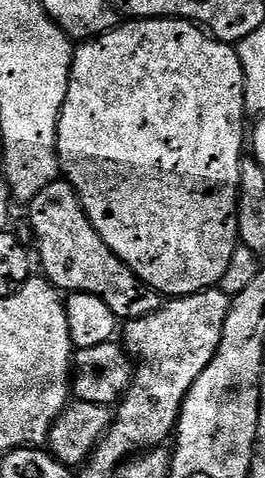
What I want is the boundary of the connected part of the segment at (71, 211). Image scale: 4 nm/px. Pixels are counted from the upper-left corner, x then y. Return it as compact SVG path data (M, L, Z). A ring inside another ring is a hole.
M60 178L54 180L49 186L45 186L45 190L41 190L41 194L37 194L37 198L31 200L29 211L31 211L31 232L35 235L36 249L34 248L34 251L37 253L38 267L39 264L43 267L42 275L50 280L60 293L93 294L97 298L101 298L101 302L105 302L105 306L109 306L109 310L113 310L115 319L119 322L145 318L145 314L153 314L163 307L164 297L154 288L144 286L136 278L132 268L125 262L121 262L121 258L117 258L117 254L113 254L113 250L109 250L109 246L105 246L101 234L97 234L93 222L87 217L87 212L83 209L75 188L68 184L66 179Z

